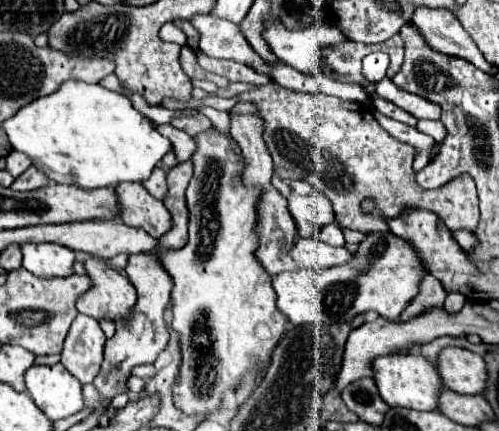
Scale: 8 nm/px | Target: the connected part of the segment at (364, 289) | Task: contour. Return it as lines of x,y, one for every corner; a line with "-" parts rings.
369,234
365,242
359,244
355,258
339,268
315,270
295,270
283,272
273,278
273,290
277,294
277,308
293,324
341,324
351,322
357,314
369,310
377,312
387,320
397,320
403,308
419,292
419,280
427,274
423,262
409,244
403,244
395,234

